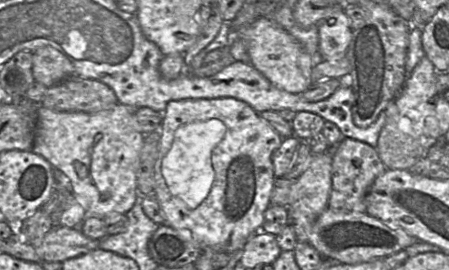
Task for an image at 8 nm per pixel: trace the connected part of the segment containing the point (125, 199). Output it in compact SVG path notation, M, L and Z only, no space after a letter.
M117 103L111 109L95 113L59 112L38 105L32 151L69 177L75 199L86 210L86 217L104 218L110 213L126 214L138 198L136 172L144 134L135 128L135 109Z

